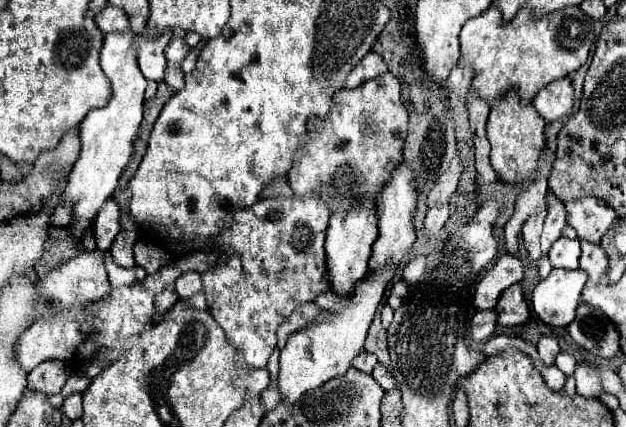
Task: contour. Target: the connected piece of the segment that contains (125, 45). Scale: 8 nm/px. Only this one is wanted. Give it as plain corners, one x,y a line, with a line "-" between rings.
109,33
105,35
101,47
101,69
111,83
111,97
105,107
89,111
87,119
79,125
81,135
81,153
75,161
75,167
69,175
69,185
65,189
63,201
75,205
75,219
71,221
69,235
73,239
81,239
83,231
91,225
101,205
113,195
119,175
123,173
129,157
133,153
133,139
137,135
141,117
143,117
143,93
145,93
145,77
137,67
135,55
135,33

